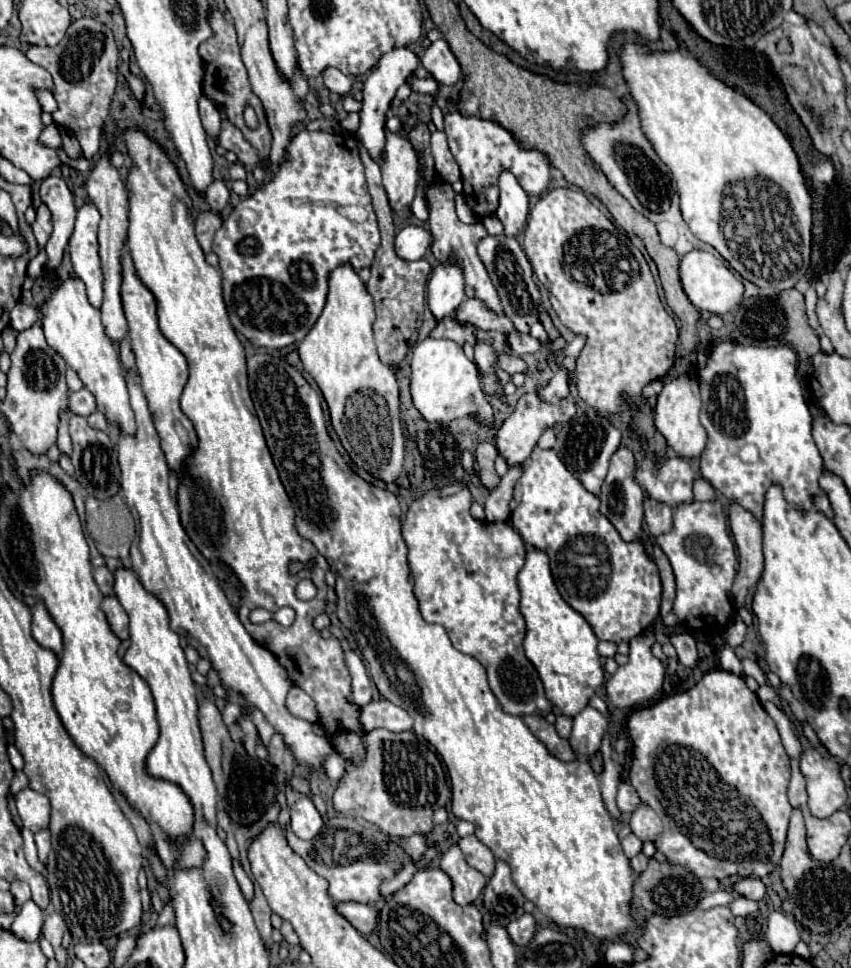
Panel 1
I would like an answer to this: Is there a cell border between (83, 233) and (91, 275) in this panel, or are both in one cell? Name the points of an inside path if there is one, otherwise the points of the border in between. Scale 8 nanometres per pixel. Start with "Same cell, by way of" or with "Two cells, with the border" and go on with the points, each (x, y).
Same cell, by way of (87, 277)

